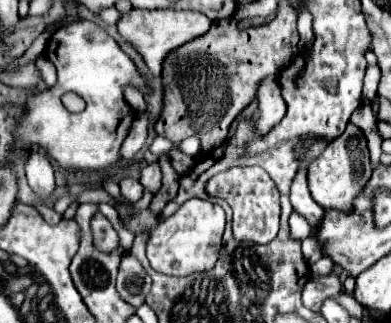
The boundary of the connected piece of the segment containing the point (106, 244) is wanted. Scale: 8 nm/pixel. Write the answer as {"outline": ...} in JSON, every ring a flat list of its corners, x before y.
{"outline":[[96,212,92,216,92,222,90,222,90,228,92,228,92,238,94,238,94,246,102,252,114,252,120,248,120,240,118,240,118,234,116,230,112,228,112,224,108,222,106,216,102,216,100,212]]}

